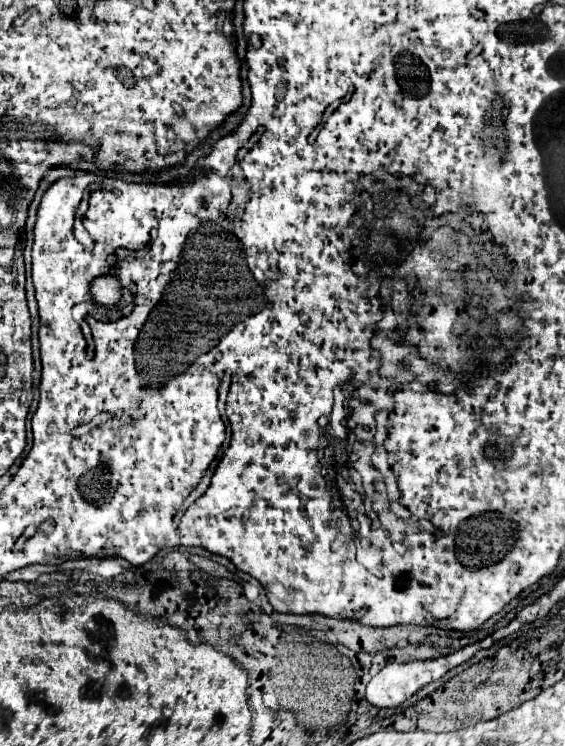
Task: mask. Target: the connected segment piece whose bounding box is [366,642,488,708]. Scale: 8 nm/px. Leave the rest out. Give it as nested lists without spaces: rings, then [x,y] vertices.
[[[478,642],[478,644],[472,644],[472,646],[466,646],[454,654],[448,654],[448,656],[442,656],[442,658],[436,658],[436,660],[426,660],[426,662],[408,662],[408,664],[388,664],[384,666],[368,684],[366,688],[366,700],[376,706],[376,708],[398,708],[402,706],[406,700],[410,700],[418,690],[422,690],[424,686],[428,686],[430,682],[436,682],[440,680],[446,672],[450,672],[452,668],[468,662],[478,650],[482,648],[488,648],[488,644],[484,642]]]

